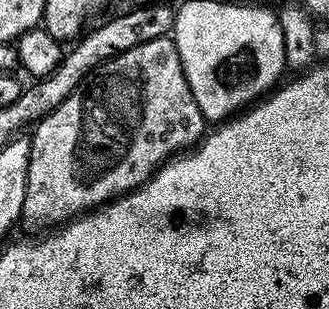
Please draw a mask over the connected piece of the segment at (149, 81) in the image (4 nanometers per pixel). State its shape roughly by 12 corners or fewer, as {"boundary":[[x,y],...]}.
{"boundary":[[172,37],[97,67],[29,144],[23,218],[138,190],[207,123]]}

